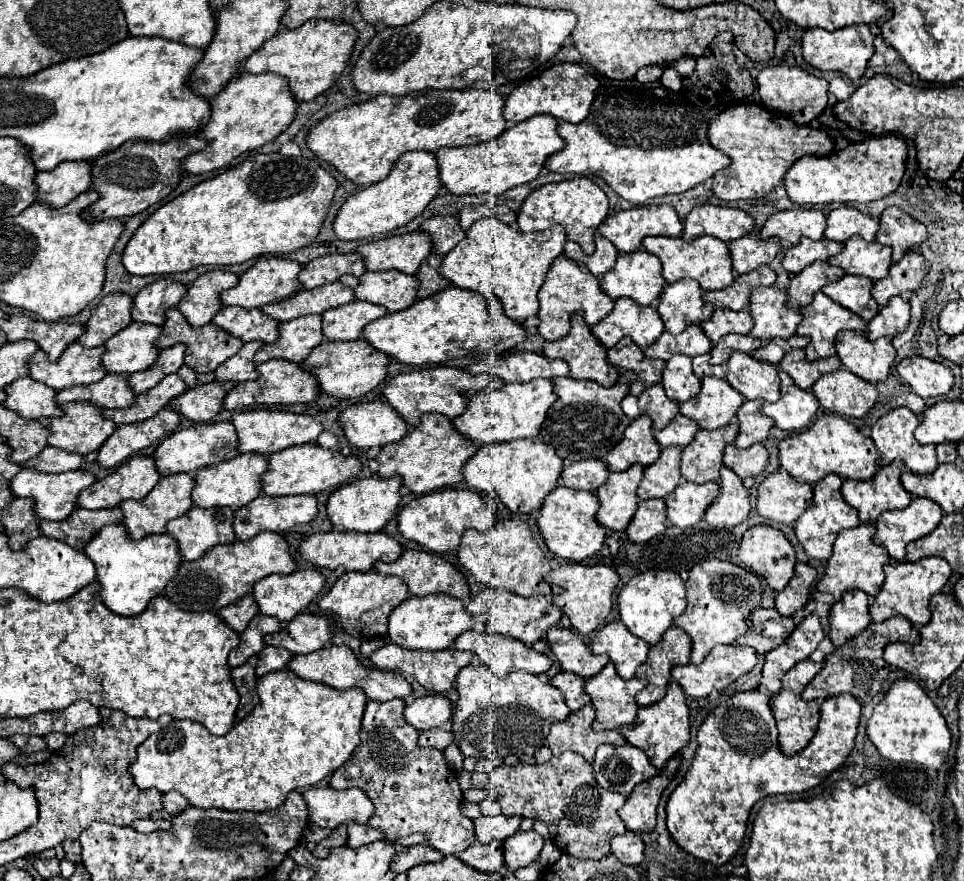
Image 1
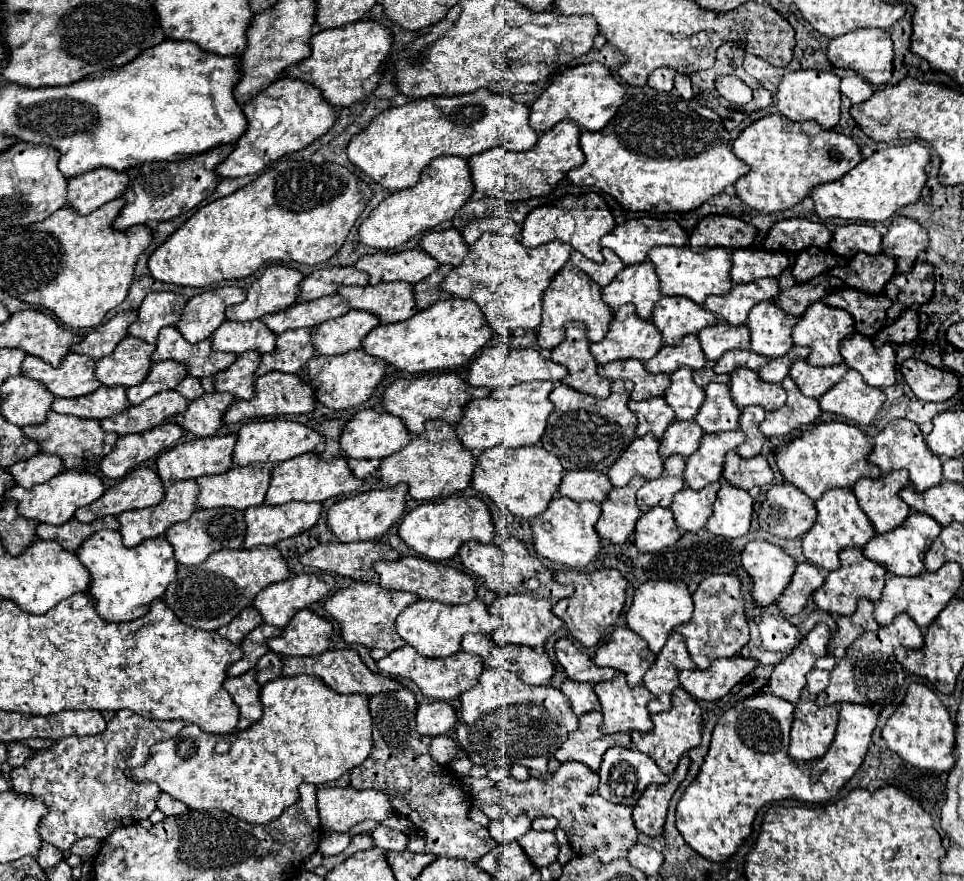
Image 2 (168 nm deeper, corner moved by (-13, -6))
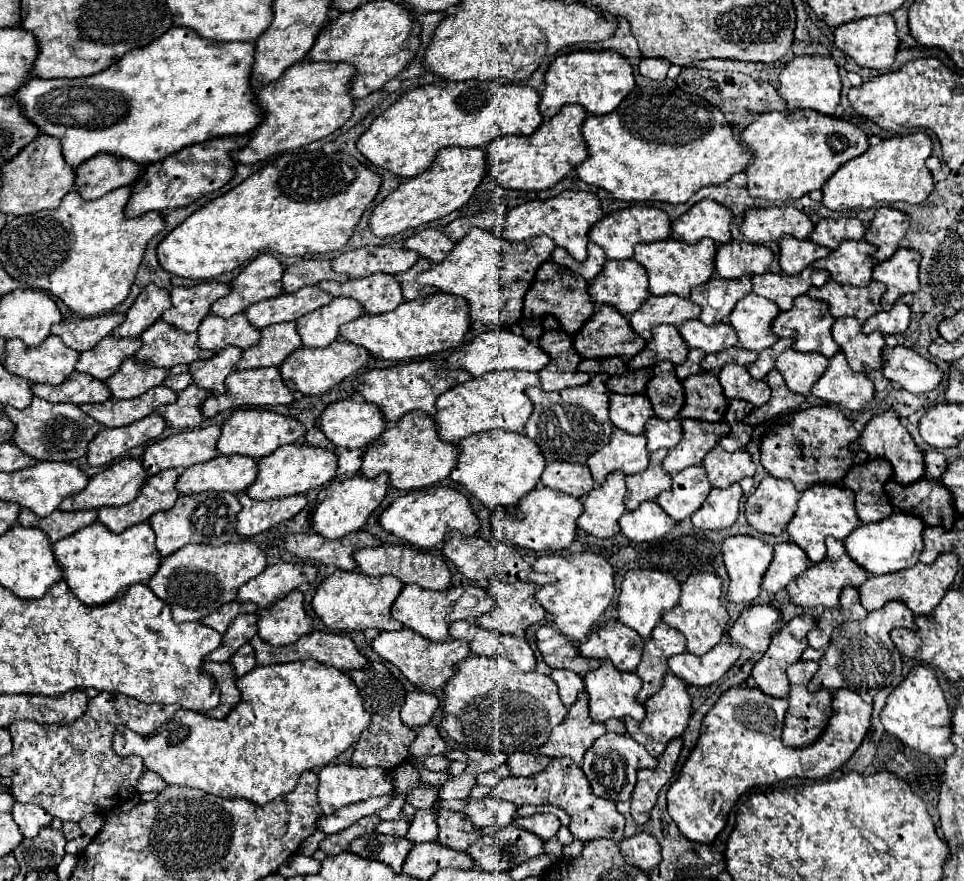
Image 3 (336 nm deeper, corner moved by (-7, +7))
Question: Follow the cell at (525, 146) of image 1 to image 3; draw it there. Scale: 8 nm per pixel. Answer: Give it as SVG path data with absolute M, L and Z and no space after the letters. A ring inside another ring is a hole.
M565 105L561 113L553 115L551 121L541 123L541 127L529 135L501 135L485 145L487 155L487 175L491 175L499 185L507 189L523 189L523 191L539 191L549 189L563 177L571 173L581 161L589 157L585 139L581 137L581 125L587 113L581 105Z

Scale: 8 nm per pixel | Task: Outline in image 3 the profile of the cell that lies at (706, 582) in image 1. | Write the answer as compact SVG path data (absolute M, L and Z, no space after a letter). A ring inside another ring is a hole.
M693 573L681 585L679 605L673 607L671 611L663 613L663 621L685 635L687 651L693 655L703 655L703 653L711 651L721 641L721 637L727 629L729 613L721 601L721 591L723 591L721 577L717 577L713 573Z

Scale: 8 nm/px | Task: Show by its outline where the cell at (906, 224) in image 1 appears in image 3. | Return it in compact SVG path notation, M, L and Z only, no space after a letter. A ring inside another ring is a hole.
M879 207L865 233L865 241L877 247L877 251L873 253L873 259L885 261L893 257L907 229L909 229L909 217L903 211L897 211L891 207Z

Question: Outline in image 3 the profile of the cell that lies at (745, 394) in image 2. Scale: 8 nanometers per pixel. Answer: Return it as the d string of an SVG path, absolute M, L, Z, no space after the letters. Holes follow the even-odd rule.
M729 363L719 371L719 381L727 399L743 399L753 407L761 407L771 397L767 381L753 379L745 367L735 363Z

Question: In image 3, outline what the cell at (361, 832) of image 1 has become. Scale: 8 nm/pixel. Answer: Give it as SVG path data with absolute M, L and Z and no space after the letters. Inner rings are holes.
M381 821L375 831L377 833L383 833L383 835L405 837L407 835L407 829L409 829L409 823L407 821Z

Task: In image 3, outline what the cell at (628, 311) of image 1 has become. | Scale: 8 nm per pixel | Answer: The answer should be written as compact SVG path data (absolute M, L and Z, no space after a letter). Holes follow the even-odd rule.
M611 305L597 307L593 317L573 335L575 351L587 359L631 359L645 349L645 345L647 341L629 329L629 319Z

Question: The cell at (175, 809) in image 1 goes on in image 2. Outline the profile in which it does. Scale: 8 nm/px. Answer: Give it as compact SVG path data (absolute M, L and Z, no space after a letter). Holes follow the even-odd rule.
M161 792L161 794L159 794L157 808L159 808L165 816L179 816L179 814L185 814L185 812L189 810L183 802L179 802L179 800L171 798L171 796L169 796L169 794L165 794L165 792Z

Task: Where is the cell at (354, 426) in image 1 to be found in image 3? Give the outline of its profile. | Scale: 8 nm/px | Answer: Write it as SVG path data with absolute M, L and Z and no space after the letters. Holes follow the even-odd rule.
M343 399L323 411L321 429L337 447L359 449L367 447L385 431L385 417L369 401Z

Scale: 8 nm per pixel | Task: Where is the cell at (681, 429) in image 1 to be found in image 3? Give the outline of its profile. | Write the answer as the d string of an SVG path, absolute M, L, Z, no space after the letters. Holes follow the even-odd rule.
M651 417L645 429L645 437L649 453L661 447L673 449L681 441L681 417L675 417L671 421L661 421L659 417Z

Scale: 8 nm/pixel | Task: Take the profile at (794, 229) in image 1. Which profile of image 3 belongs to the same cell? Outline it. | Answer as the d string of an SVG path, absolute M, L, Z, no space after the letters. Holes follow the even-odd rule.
M791 205L749 209L741 225L741 233L751 243L781 241L785 235L793 235L797 239L809 239L811 231L813 231L811 219Z

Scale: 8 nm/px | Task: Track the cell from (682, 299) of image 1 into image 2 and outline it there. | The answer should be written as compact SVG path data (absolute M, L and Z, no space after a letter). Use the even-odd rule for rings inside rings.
M661 298L651 312L651 322L663 334L663 344L671 344L715 324L717 318L701 306L695 306L695 302L687 302L687 298Z

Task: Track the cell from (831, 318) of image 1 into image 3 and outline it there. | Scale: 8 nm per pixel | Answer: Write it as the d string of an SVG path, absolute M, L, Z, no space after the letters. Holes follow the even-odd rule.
M807 293L797 297L793 307L789 311L782 311L773 321L773 333L779 338L793 339L793 349L795 351L815 351L825 357L833 357L833 353L839 351L839 345L831 337L831 325L835 323L833 317L829 317L829 305L823 301L813 301Z

